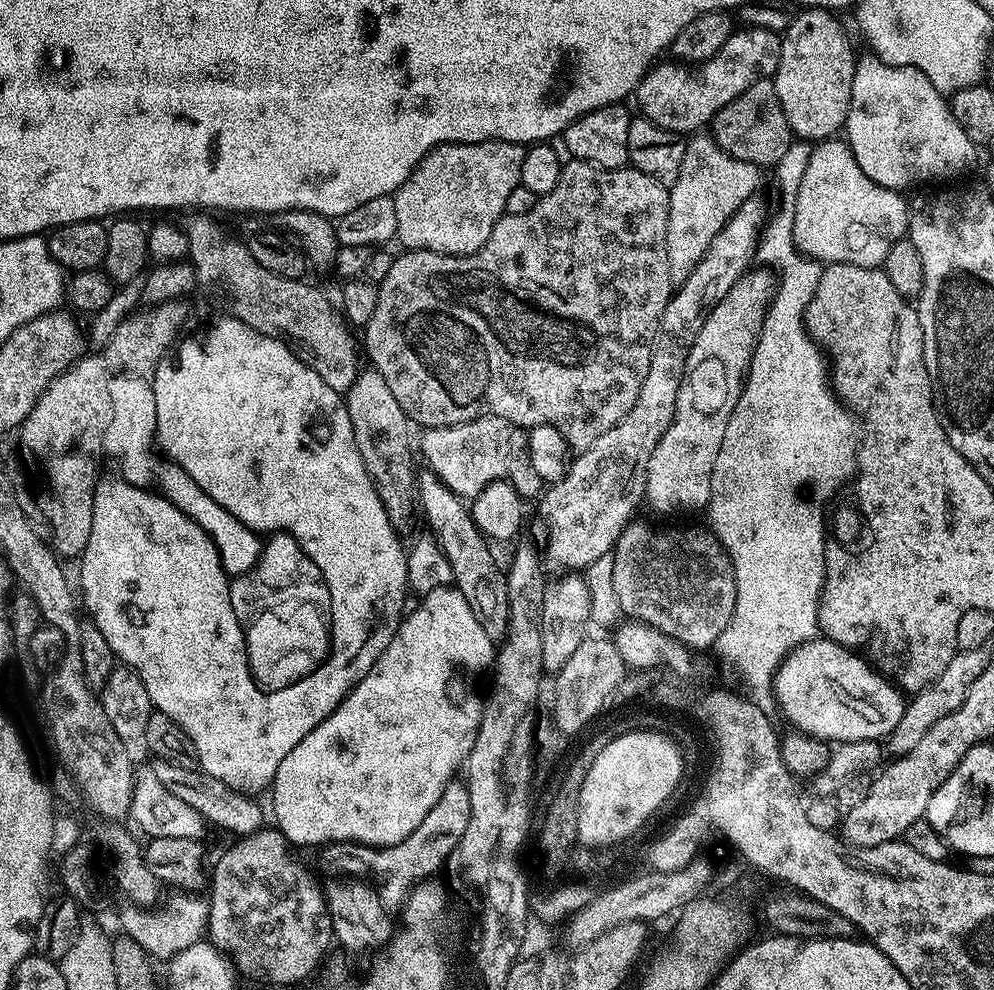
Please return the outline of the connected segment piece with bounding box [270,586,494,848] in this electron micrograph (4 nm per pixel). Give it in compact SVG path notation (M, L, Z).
M455 586L439 588L423 593L420 605L416 609L409 611L401 619L398 630L394 638L390 638L390 646L382 650L378 662L370 666L370 670L362 679L352 687L348 697L337 706L332 713L324 719L321 724L314 726L286 758L282 758L282 766L278 766L278 774L274 774L270 785L272 792L272 812L276 815L275 827L280 829L282 835L288 839L289 845L296 844L335 844L337 842L351 842L354 844L367 844L374 848L391 848L392 845L402 842L418 826L422 826L422 818L434 810L438 798L442 798L442 790L453 783L456 771L465 767L470 750L474 746L474 738L478 738L478 726L484 713L484 700L482 692L476 689L476 683L480 680L480 675L487 673L494 663L494 644L489 640L486 630L478 626L478 618L474 618L474 610L470 610L470 602L462 598L462 594Z

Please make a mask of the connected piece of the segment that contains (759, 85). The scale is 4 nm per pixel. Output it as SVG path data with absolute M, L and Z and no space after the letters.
M768 78L754 82L754 86L742 90L734 102L722 106L710 122L710 135L726 154L735 160L755 164L761 170L776 165L794 143L794 133L782 110L782 102L778 102L776 85Z

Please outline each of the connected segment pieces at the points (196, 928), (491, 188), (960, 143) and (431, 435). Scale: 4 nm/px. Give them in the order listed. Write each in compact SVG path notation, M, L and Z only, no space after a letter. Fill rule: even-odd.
M176 890L171 894L173 896L165 895L151 910L124 906L128 908L120 912L123 935L134 938L134 942L138 942L138 946L142 946L142 950L148 952L156 962L167 962L188 946L201 943L208 931L209 901L205 897L203 900L200 894L189 894L184 890Z
M487 140L486 142L474 142L473 144L439 144L433 148L427 156L421 160L420 165L412 171L402 182L402 186L394 194L394 211L398 213L398 230L396 231L396 240L404 243L403 247L408 250L423 250L425 252L442 252L446 256L469 256L472 252L480 250L481 246L490 238L494 226L499 222L500 217L504 215L506 198L510 190L514 190L520 182L522 174L522 158L526 148L523 144L514 142L502 142L501 140Z
M871 54L861 55L856 62L856 73L854 74L854 82L850 90L850 110L848 111L848 122L846 125L847 132L846 143L848 149L854 154L858 166L862 166L862 174L866 174L866 178L878 182L878 186L882 186L883 188L905 190L904 188L912 188L915 184L928 184L931 180L948 180L944 182L952 182L955 181L952 180L955 176L960 176L963 172L970 171L976 164L978 146L970 138L966 138L966 130L962 130L962 126L958 126L945 93L939 92L934 86L934 82L930 82L926 78L926 74L922 74L922 70L918 70L914 66L894 66L893 64L887 64L877 58L877 56Z
M479 416L477 420L467 420L461 424L424 428L424 437L418 440L418 452L424 455L428 463L425 465L438 474L443 484L450 486L455 496L474 498L495 480L507 477L506 462L513 445L513 431L512 424L497 416Z

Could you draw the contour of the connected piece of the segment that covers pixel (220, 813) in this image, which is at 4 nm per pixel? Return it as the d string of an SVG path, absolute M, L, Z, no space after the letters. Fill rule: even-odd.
M156 760L154 767L158 774L158 782L162 782L162 786L170 790L170 794L182 798L186 806L194 806L194 810L198 810L200 817L211 827L213 824L216 828L225 828L226 831L233 832L233 837L236 838L259 832L265 827L264 812L252 801L255 799L249 793L234 790L226 786L226 782L218 782L218 778L201 772L199 768L174 766L165 760Z

